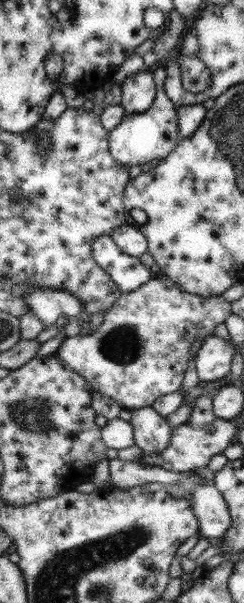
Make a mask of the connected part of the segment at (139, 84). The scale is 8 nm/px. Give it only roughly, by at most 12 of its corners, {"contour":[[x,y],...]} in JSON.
{"contour":[[152,69],[120,85],[125,115],[144,113],[155,96]]}

